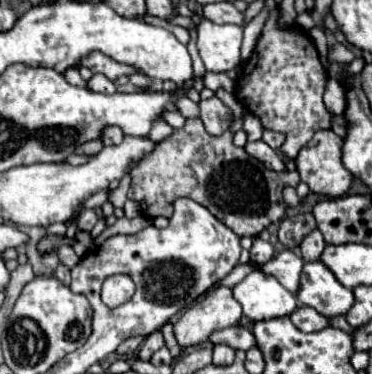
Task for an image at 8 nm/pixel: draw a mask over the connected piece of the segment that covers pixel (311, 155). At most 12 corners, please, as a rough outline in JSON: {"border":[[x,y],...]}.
{"border":[[317,130],[295,158],[313,194],[339,198],[353,176],[333,130]]}

